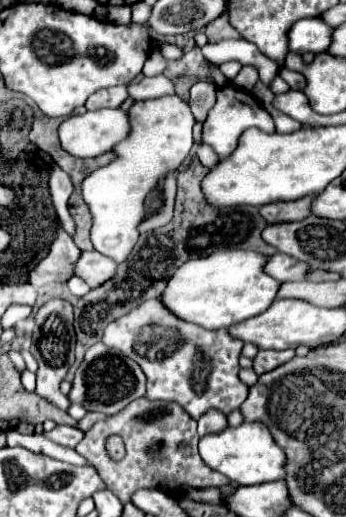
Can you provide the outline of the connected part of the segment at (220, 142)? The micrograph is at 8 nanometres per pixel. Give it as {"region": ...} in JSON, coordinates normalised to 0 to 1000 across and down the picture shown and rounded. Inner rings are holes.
{"region":[[[645,166],[627,174],[627,197],[604,213],[604,224],[587,240],[581,279],[610,282],[633,298],[633,306],[656,306],[685,286],[685,271],[691,271],[697,255],[725,248],[725,244],[754,248],[760,255],[795,255],[795,240],[789,240],[783,221],[731,190],[725,178],[685,174],[673,166]]]}

